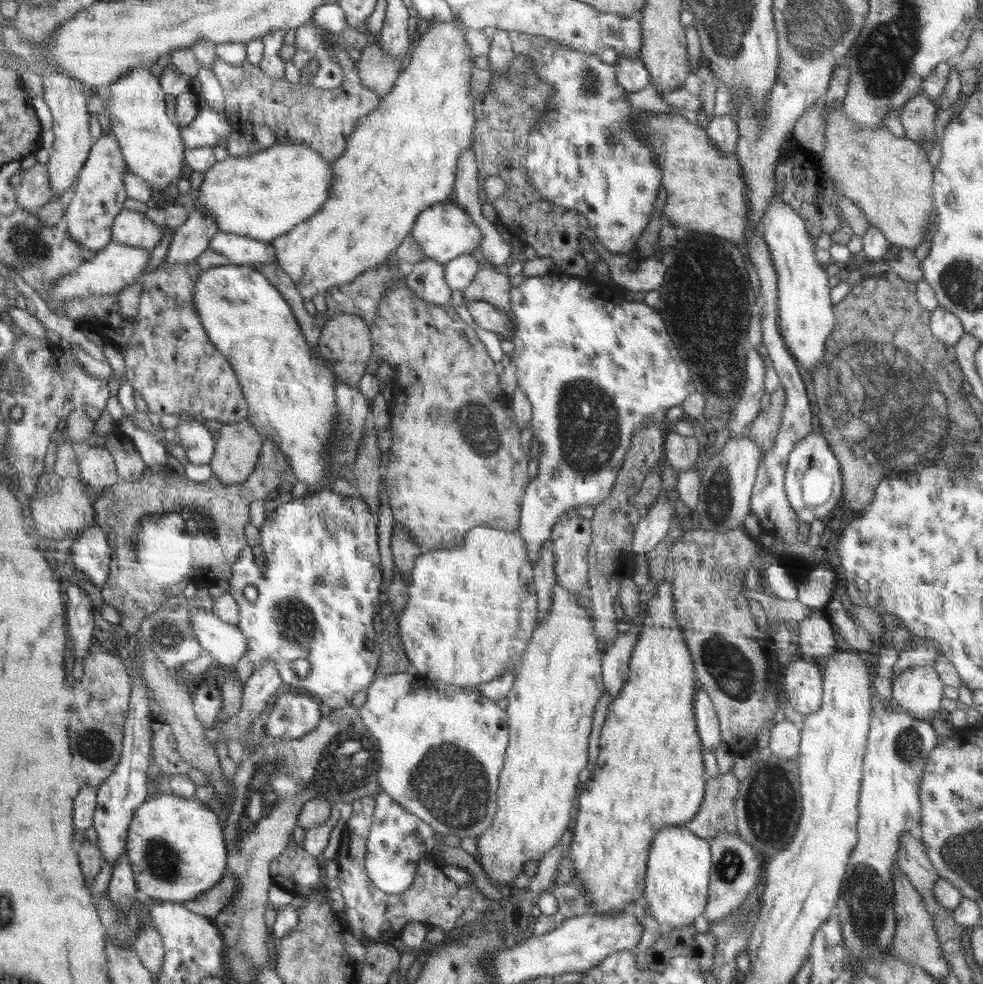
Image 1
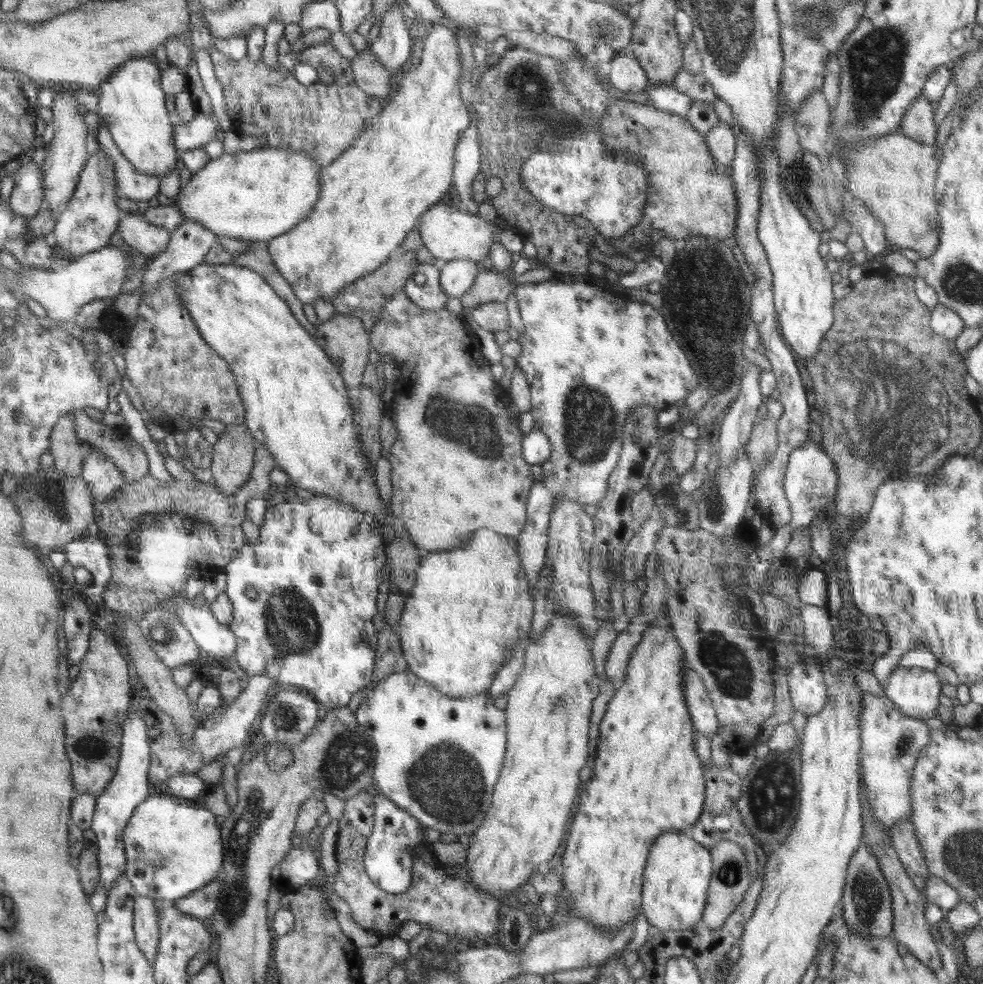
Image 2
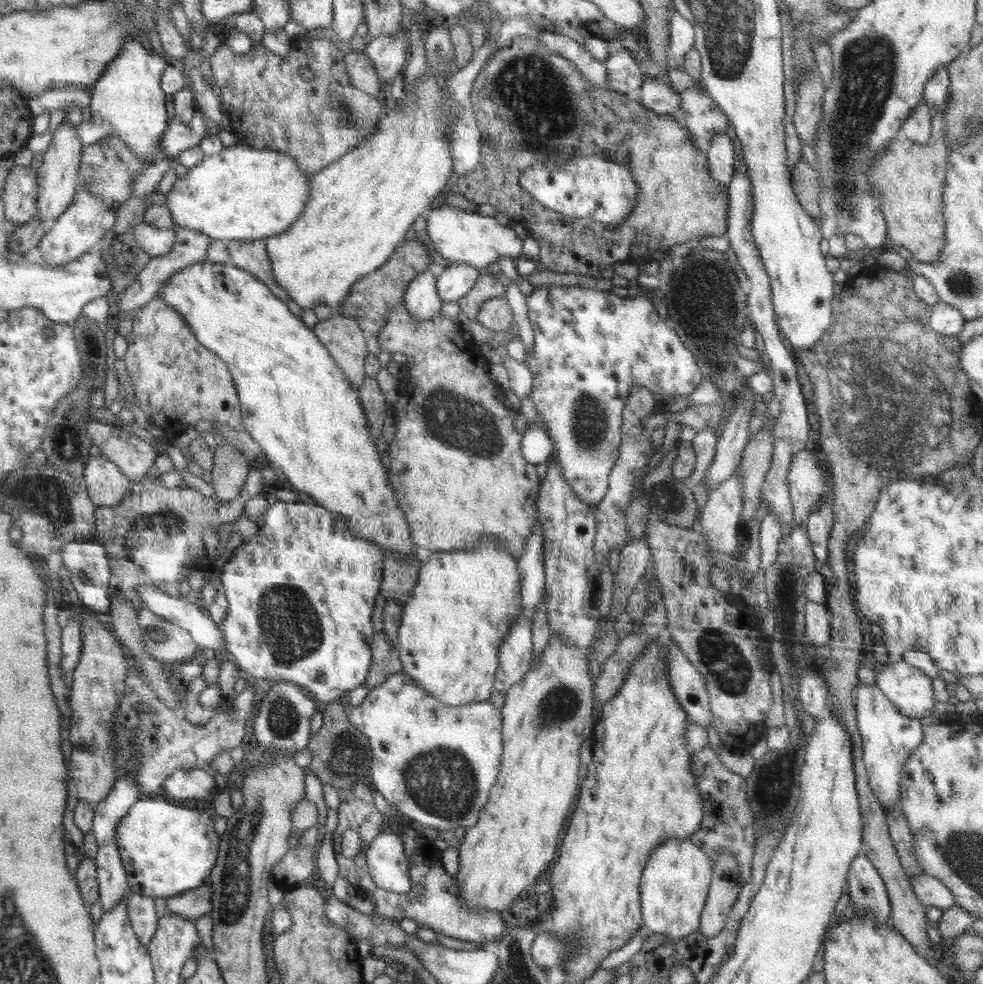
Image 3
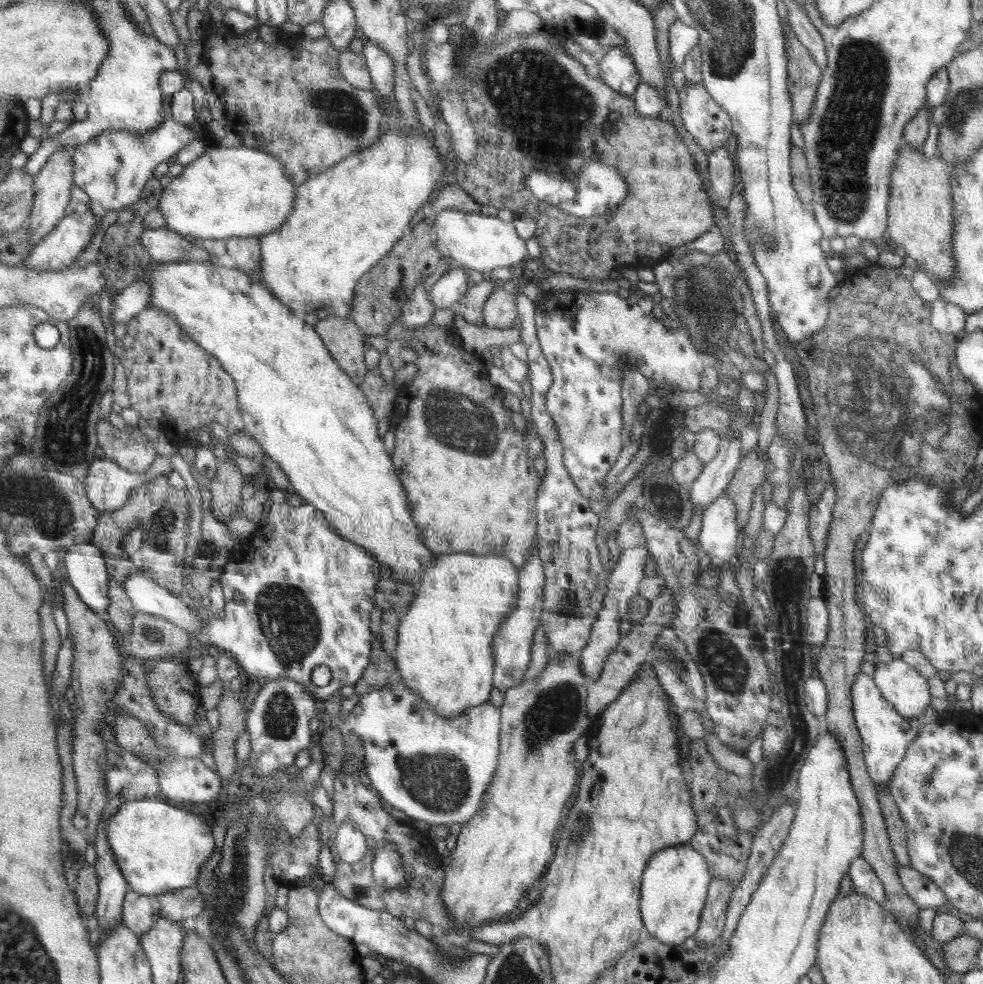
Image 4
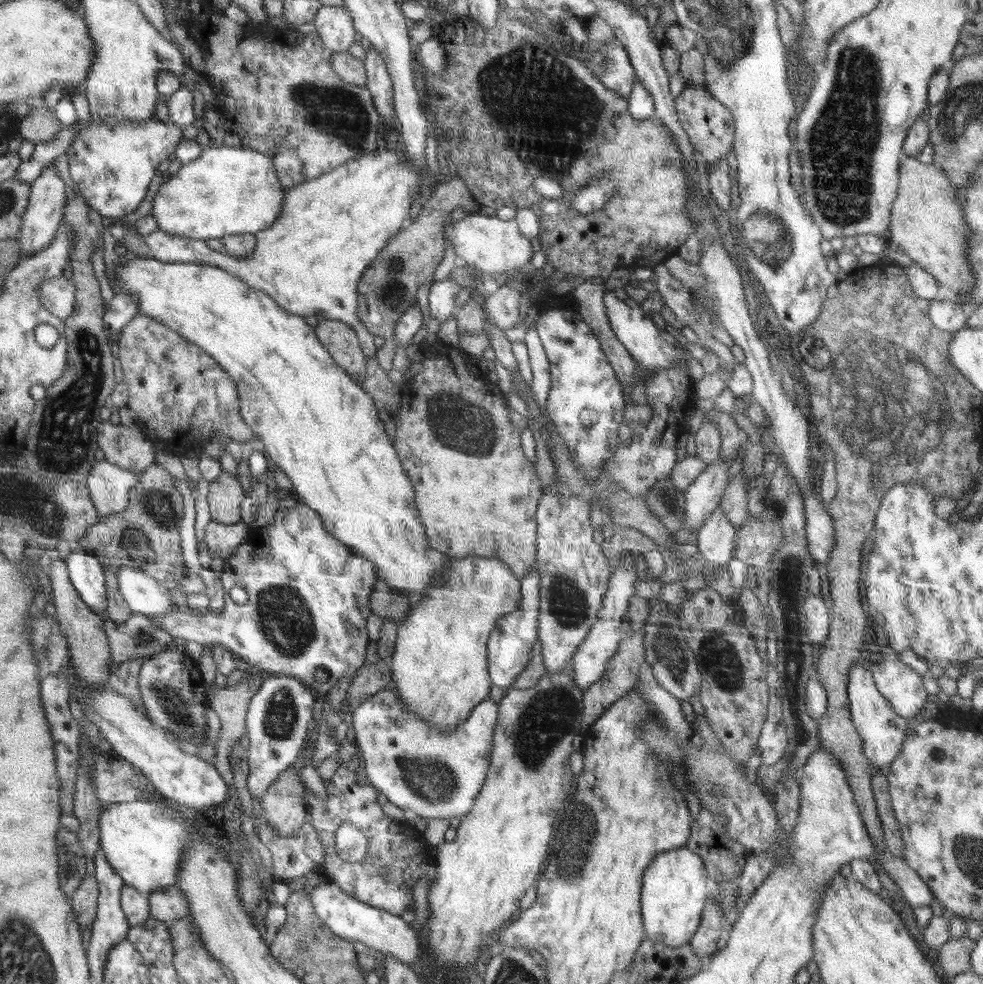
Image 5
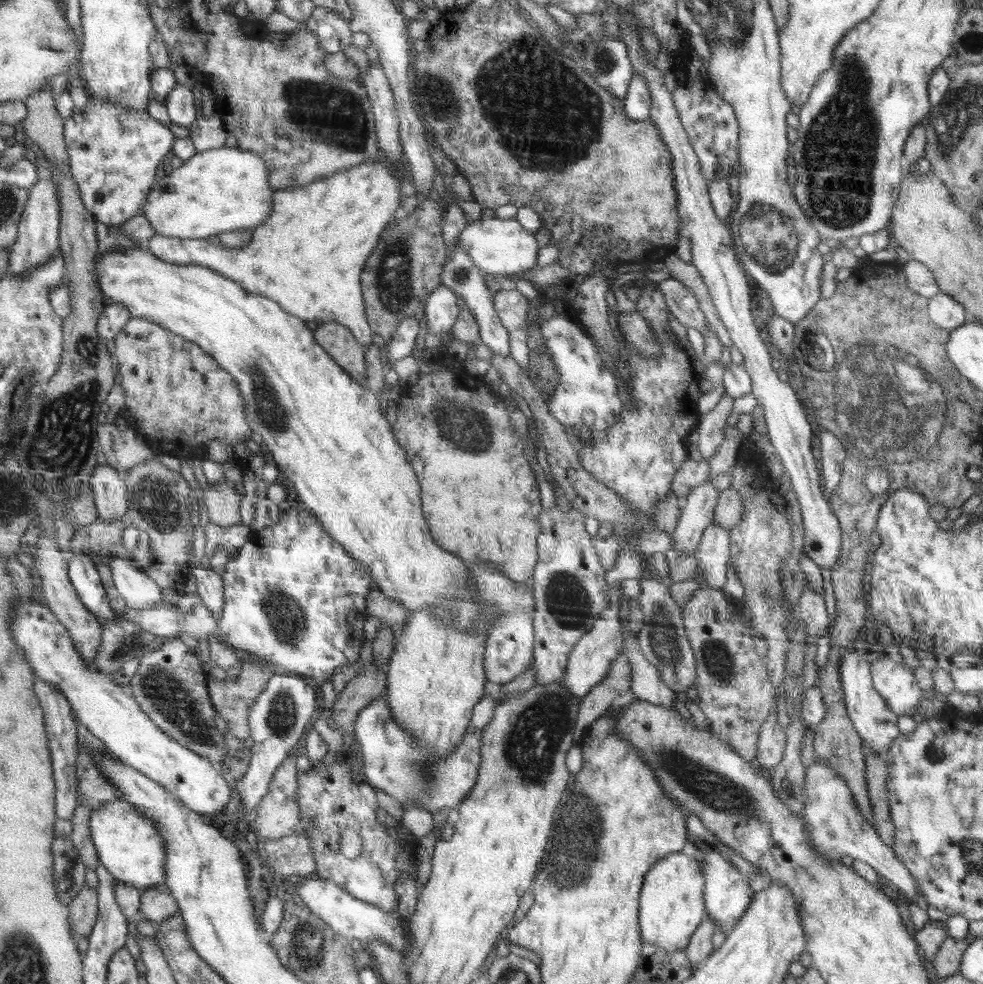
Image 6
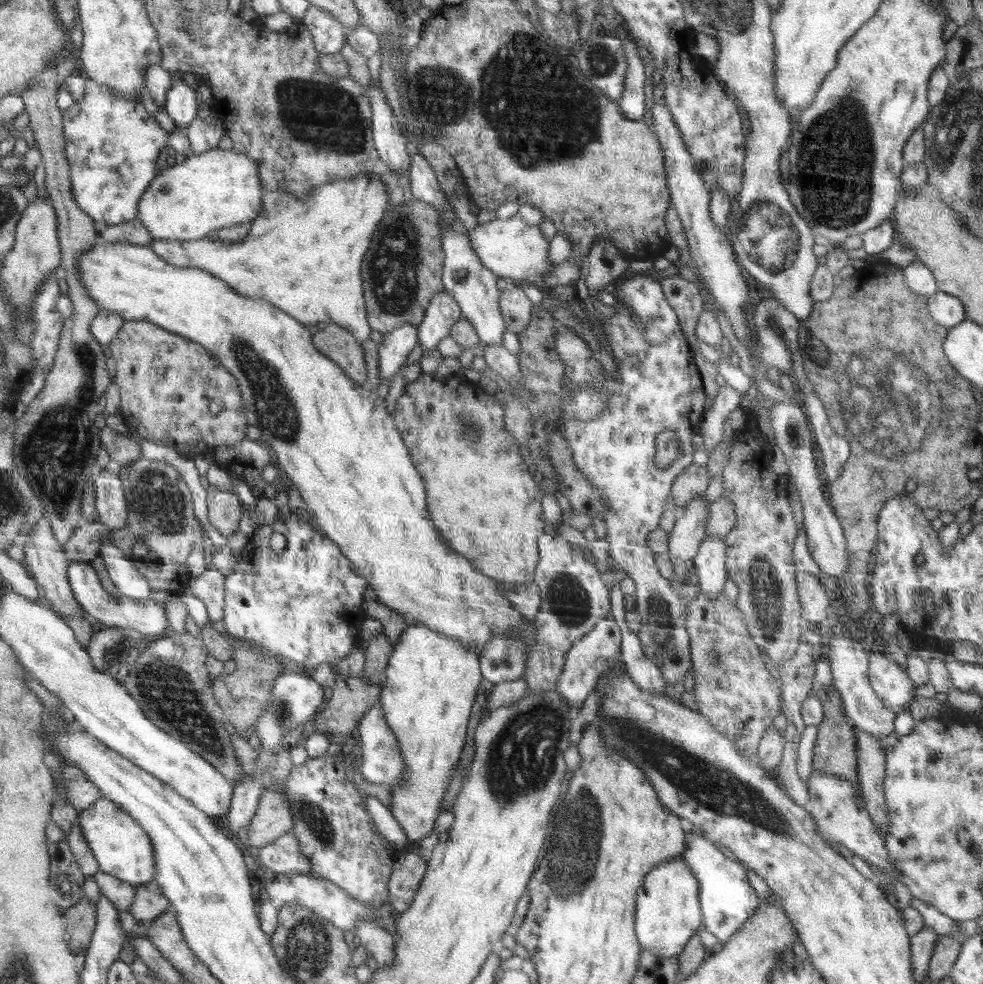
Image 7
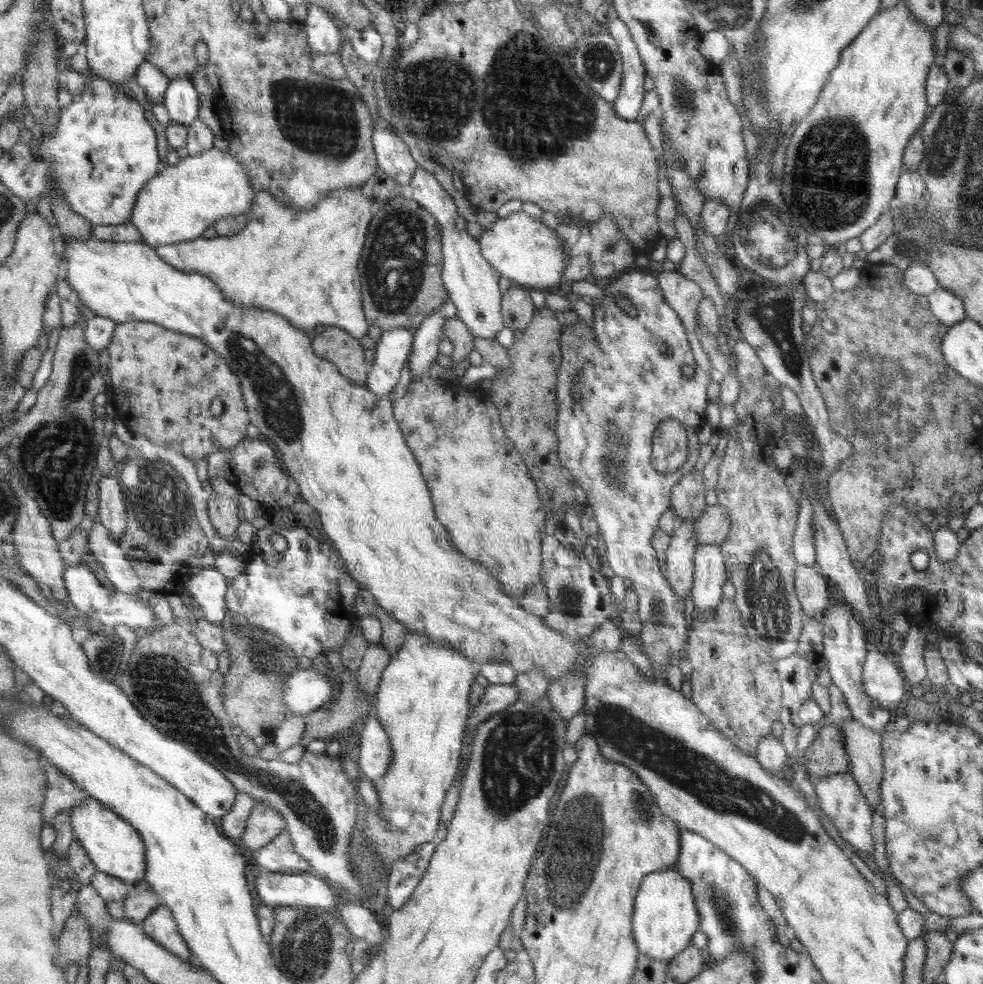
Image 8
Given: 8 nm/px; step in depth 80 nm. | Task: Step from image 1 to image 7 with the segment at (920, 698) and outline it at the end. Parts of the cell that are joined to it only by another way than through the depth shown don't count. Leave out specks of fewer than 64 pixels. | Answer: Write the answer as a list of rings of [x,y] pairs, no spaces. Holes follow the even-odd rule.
[[[869,653],[868,675],[876,696],[896,714],[908,710],[910,700],[917,698],[913,697],[917,687],[910,681],[906,670],[888,654]]]

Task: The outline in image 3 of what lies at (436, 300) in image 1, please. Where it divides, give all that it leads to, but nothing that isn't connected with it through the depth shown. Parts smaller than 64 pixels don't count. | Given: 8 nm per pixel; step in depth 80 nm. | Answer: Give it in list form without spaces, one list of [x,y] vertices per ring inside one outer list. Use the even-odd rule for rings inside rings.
[[[430,267],[410,282],[403,301],[409,315],[418,320],[430,320],[440,311],[442,303],[437,293],[437,277]]]

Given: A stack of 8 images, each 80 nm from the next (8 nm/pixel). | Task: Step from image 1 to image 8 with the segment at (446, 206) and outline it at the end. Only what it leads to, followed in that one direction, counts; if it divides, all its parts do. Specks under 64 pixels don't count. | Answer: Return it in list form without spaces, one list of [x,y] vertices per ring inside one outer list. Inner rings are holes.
[[[517,211],[498,219],[481,234],[479,242],[482,258],[513,285],[531,290],[544,290],[558,285],[569,263],[564,245],[554,229],[549,229],[541,219]]]

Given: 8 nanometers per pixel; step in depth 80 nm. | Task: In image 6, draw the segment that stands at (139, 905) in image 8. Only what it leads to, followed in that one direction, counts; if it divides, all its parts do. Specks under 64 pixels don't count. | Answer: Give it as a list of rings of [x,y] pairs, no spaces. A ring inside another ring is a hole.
[[[165,884],[154,885],[141,891],[139,918],[146,918],[158,924],[172,916],[178,909],[176,899],[169,894]]]

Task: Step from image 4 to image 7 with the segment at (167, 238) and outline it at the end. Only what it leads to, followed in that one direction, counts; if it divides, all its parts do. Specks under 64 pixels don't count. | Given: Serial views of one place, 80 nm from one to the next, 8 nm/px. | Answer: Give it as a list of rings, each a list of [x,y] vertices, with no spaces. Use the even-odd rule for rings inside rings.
[[[358,174],[358,177],[352,177],[352,179],[332,181],[326,183],[326,185],[316,187],[316,189],[312,191],[312,194],[306,195],[306,197],[302,197],[302,199],[298,199],[298,197],[294,197],[294,195],[286,192],[265,191],[264,206],[261,208],[260,216],[250,223],[251,227],[250,230],[248,230],[247,235],[242,240],[236,242],[228,242],[222,239],[210,241],[208,238],[188,241],[152,240],[149,246],[158,256],[171,266],[181,267],[182,269],[195,267],[207,270],[210,274],[217,275],[218,278],[229,283],[229,287],[232,290],[236,290],[238,294],[247,296],[248,298],[261,298],[266,302],[271,302],[280,310],[286,311],[286,314],[293,315],[298,322],[301,322],[307,327],[316,325],[318,322],[336,324],[351,331],[359,341],[365,341],[372,337],[372,327],[369,325],[368,321],[368,308],[365,306],[363,282],[362,277],[360,276],[363,260],[362,256],[364,256],[366,248],[370,246],[372,232],[376,230],[378,223],[382,220],[384,213],[388,210],[389,198],[387,191],[384,190],[384,184],[382,184],[378,178],[380,178],[380,176],[374,176],[374,174]]]

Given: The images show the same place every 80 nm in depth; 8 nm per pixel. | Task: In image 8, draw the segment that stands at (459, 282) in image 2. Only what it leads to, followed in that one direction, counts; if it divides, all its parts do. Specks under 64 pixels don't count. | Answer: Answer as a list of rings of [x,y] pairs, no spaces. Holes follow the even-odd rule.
[[[447,298],[445,303],[430,313],[414,332],[408,366],[412,381],[418,381],[428,374],[433,362],[438,358],[438,344],[445,336],[444,321],[453,318],[457,318],[457,308]]]

